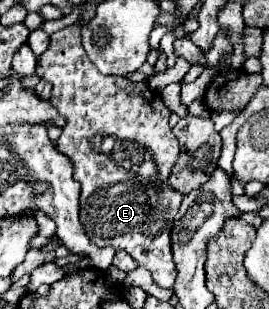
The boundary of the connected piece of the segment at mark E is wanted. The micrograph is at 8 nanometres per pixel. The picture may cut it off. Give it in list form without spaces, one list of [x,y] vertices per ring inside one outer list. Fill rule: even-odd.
[[[69,25],[51,35],[49,49],[39,57],[37,75],[53,85],[51,101],[67,119],[57,149],[71,159],[73,179],[81,185],[81,221],[87,237],[97,247],[111,245],[113,249],[127,251],[141,267],[151,271],[159,287],[171,289],[177,277],[171,253],[171,229],[183,193],[175,191],[169,183],[171,169],[179,157],[179,143],[173,137],[169,121],[165,121],[167,105],[157,93],[149,91],[145,81],[133,83],[127,77],[105,77],[99,73],[81,45],[79,25]]]

